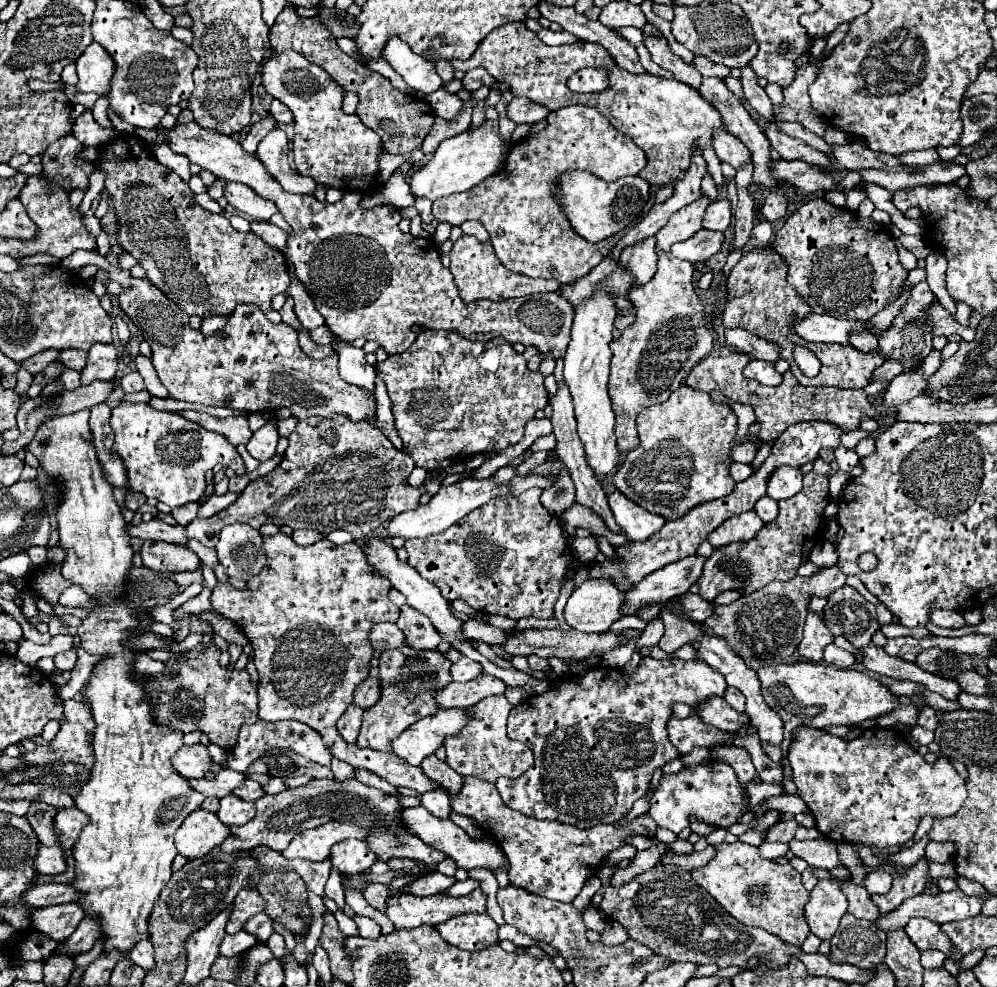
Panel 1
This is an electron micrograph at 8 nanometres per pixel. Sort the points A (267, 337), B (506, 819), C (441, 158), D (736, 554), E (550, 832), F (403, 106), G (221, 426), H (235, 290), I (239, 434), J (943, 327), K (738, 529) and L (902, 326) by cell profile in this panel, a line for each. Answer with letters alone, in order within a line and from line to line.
A
B E
C
D
F
G I
H
J
K
L

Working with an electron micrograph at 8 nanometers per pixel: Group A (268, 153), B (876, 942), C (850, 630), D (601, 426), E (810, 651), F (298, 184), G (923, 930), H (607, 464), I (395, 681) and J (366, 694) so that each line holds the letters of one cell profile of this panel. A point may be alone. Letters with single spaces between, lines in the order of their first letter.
A F
B
C
D H
E
G
I
J

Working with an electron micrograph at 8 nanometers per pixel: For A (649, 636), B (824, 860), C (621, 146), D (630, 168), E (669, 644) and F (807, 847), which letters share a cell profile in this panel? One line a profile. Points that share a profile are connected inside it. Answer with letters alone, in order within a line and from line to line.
A
B F
C D
E

